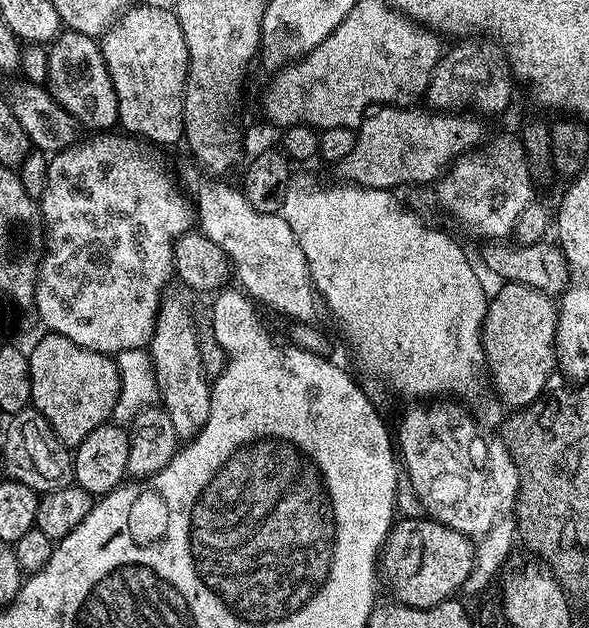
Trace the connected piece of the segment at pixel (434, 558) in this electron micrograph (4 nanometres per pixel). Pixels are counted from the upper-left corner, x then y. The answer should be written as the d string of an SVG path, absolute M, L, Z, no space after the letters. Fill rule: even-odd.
M427 515L404 517L393 524L382 550L382 569L392 580L399 604L434 607L455 598L476 566L473 538L434 521ZM457 592L457 593L456 593Z

